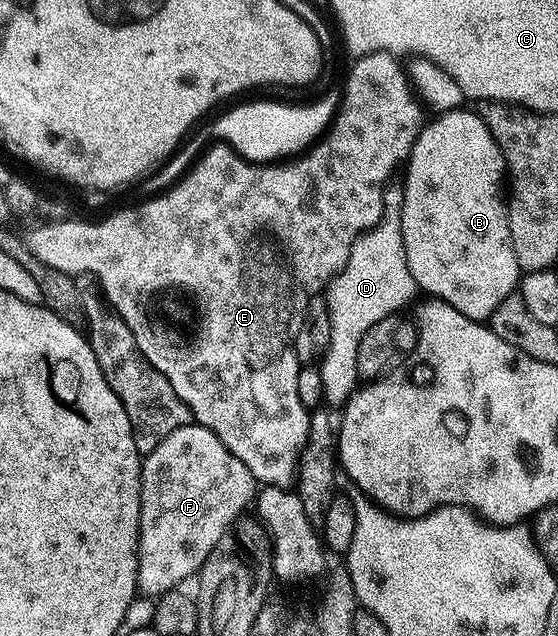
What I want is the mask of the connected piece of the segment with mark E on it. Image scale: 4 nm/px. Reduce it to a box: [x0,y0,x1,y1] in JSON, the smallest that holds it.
[25,52,425,487]

